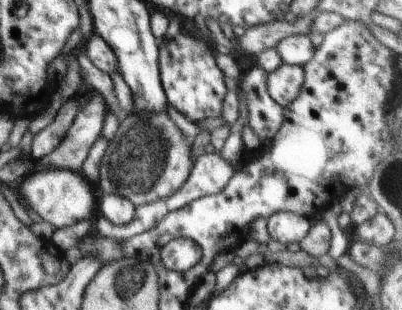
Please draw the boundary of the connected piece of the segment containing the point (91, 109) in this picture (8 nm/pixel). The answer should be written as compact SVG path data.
M100 92L95 93L89 103L79 110L59 146L36 163L48 169L64 168L79 173L89 149L99 138L107 113L103 96Z

